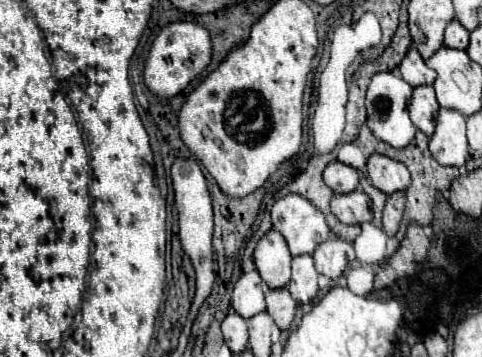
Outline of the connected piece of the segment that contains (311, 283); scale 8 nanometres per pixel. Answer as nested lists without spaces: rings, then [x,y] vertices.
[[[303,254],[303,256],[295,256],[291,262],[293,274],[291,274],[291,282],[289,282],[289,292],[291,296],[299,302],[311,302],[317,294],[317,270],[313,264],[313,258]]]

